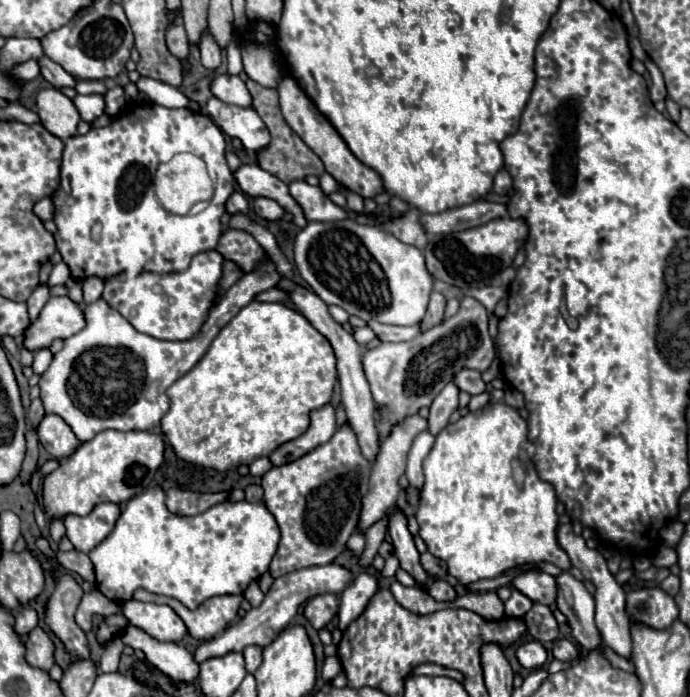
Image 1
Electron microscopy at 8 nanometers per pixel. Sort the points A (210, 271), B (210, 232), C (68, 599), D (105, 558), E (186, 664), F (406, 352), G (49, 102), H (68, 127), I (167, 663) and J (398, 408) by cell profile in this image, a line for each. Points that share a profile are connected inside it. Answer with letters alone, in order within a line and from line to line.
A
B
C
D
E I
F J
G H

